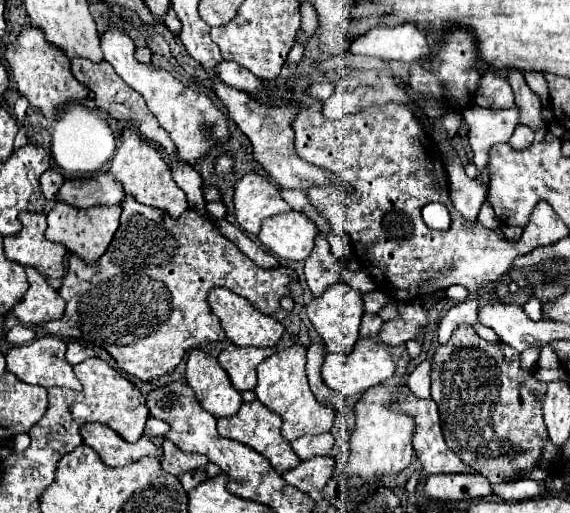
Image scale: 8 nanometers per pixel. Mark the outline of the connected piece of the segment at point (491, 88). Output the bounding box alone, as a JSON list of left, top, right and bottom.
[474,71,514,109]

